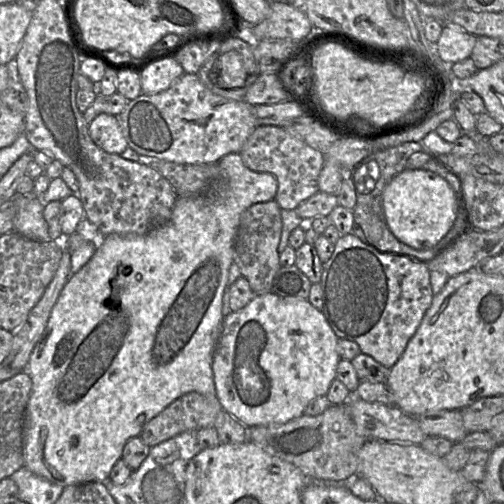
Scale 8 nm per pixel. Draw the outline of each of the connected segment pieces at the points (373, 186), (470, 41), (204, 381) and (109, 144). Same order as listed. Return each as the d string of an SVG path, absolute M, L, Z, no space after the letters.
M403 143L396 147L376 151L351 169L351 181L356 194L356 204L352 210L354 222L350 233L380 252L421 255L421 253L428 252L435 247L416 250L400 242L389 230L382 207L382 194L385 187L394 176L405 169L408 158L416 152L423 152L420 143Z
M444 24L440 37L435 45L441 60L451 65L469 58L476 41L477 36L452 24Z
M230 153L218 162L219 180L198 196L177 196L170 219L144 235L106 235L90 260L67 281L54 304L40 340L30 354L24 370L32 379L32 389L25 411L23 428L24 466L34 474L53 483L67 485L109 481L112 467L121 458L126 442L140 435L143 427L173 401L189 392L215 395L213 357L222 331L223 295L228 283L231 264L234 262L234 239L242 213L260 202L273 200L277 193L277 180L266 172L247 168L239 153Z
M98 115L88 125L88 132L92 141L107 153L120 155L128 147L116 116Z

